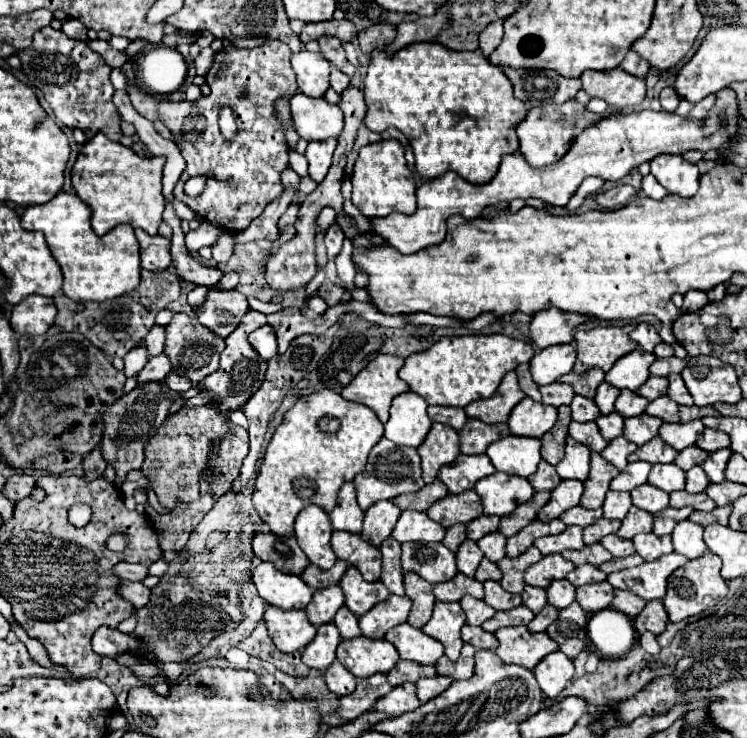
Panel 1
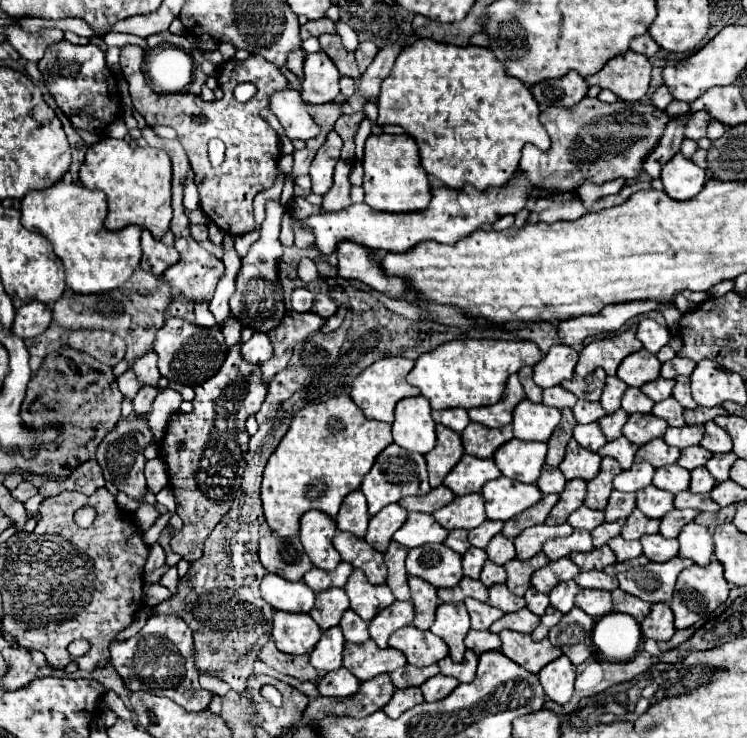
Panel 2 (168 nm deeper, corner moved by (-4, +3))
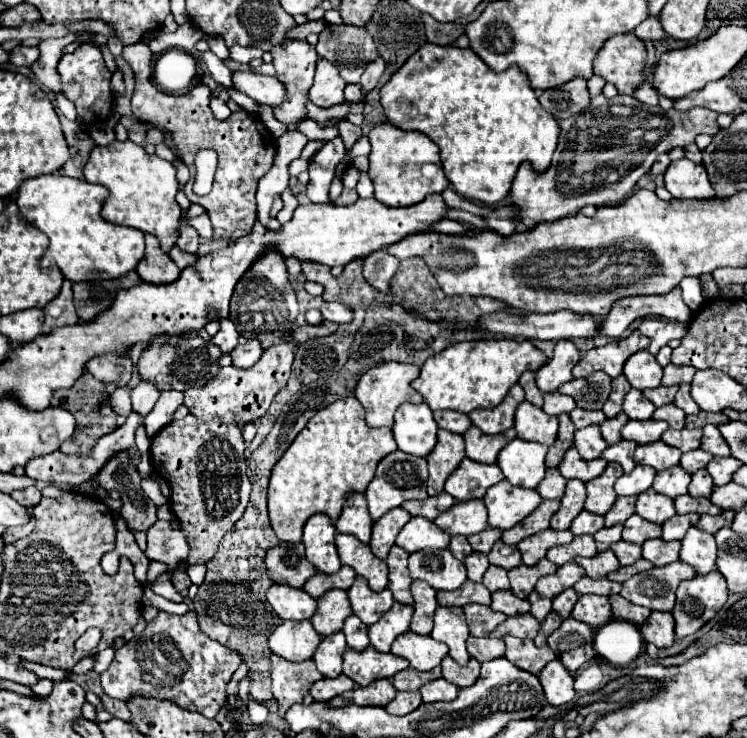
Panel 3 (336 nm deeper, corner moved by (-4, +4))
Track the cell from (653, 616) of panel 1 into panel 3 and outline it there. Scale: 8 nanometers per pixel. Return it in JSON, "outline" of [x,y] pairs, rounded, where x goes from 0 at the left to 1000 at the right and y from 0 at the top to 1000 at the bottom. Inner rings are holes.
{"outline":[[[871,829],[871,835],[858,846],[858,862],[863,870],[877,873],[880,878],[896,878],[904,867],[904,843],[898,829]]]}

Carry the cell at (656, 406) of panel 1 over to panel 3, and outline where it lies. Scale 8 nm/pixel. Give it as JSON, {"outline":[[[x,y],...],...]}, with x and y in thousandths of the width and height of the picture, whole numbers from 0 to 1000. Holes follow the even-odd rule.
{"outline":[[[890,547],[890,550],[880,553],[874,566],[890,569],[896,575],[896,580],[904,580],[904,583],[912,583],[917,577],[917,558],[912,558],[912,553],[906,553],[904,547]]]}

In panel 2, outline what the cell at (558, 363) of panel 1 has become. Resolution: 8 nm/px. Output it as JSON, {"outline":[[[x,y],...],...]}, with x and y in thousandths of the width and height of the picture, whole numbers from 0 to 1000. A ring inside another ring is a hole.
{"outline":[[[746,465],[735,473],[735,478],[714,497],[714,516],[724,527],[735,527],[748,522],[756,514],[767,511],[767,500],[772,495],[775,478],[754,465]]]}

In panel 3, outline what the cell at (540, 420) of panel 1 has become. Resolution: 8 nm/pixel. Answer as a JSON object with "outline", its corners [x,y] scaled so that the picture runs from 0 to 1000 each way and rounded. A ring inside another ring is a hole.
{"outline":[[[700,542],[692,550],[692,558],[689,558],[692,593],[738,604],[746,593],[746,577],[748,577],[746,564],[730,561],[727,553],[714,550],[705,542]]]}

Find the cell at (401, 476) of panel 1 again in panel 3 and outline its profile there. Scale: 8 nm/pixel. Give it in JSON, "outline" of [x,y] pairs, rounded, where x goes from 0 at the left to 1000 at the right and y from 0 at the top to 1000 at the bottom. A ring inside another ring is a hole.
{"outline":[[[537,610],[523,612],[521,618],[515,618],[502,640],[502,648],[494,653],[491,664],[489,664],[489,675],[494,683],[494,696],[499,705],[507,705],[515,694],[521,694],[523,688],[537,686],[539,678],[569,678],[572,669],[572,623],[553,618],[553,615],[542,615]]]}

